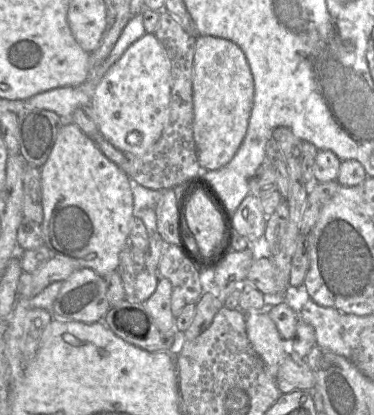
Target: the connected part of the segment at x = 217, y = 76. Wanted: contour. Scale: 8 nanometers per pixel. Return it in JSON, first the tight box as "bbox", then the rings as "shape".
{"bbox":[193,36,253,171],"shape":[[[199,36],[193,61],[193,136],[202,171],[220,169],[233,159],[246,135],[253,99],[253,77],[242,50],[228,39]]]}

